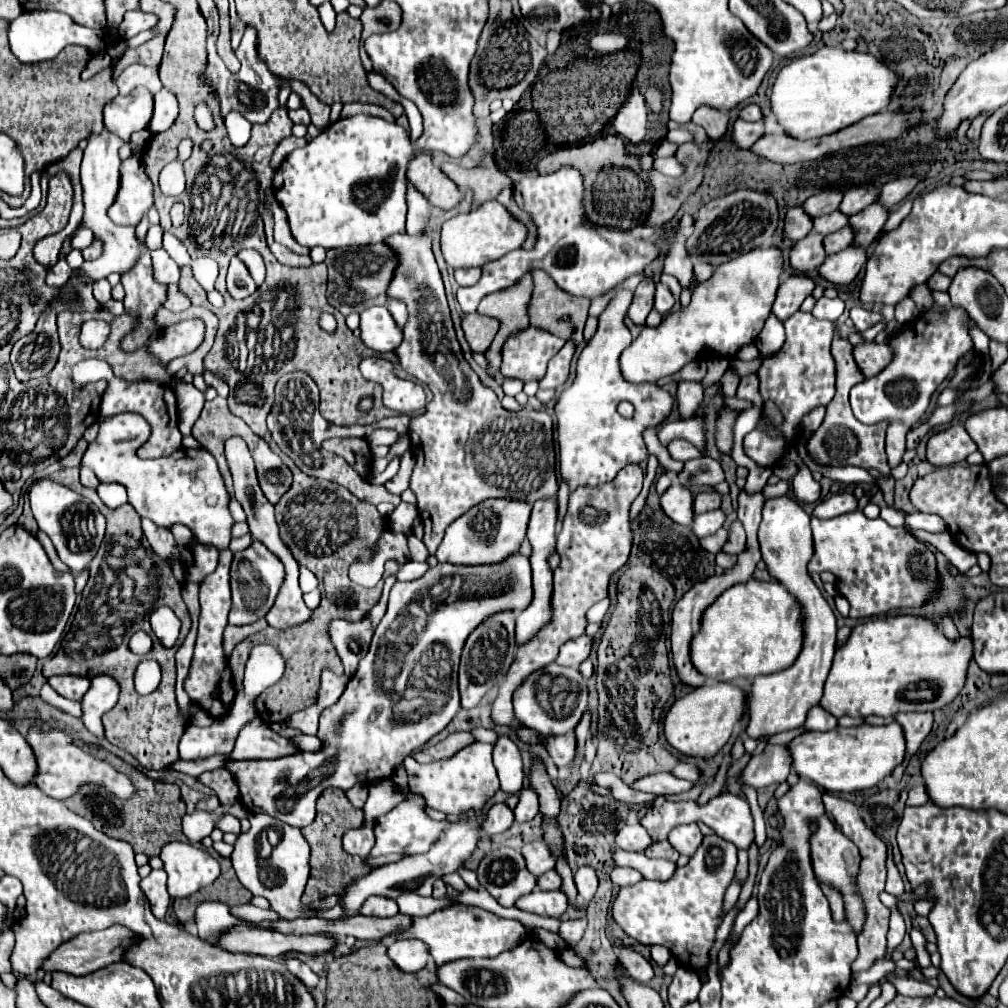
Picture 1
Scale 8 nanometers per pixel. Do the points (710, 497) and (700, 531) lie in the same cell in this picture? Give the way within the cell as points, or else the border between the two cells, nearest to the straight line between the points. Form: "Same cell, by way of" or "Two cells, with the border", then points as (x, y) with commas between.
Two cells, with the border (694, 514), (700, 515), (701, 513), (708, 513), (709, 511), (714, 511), (715, 509), (721, 508)

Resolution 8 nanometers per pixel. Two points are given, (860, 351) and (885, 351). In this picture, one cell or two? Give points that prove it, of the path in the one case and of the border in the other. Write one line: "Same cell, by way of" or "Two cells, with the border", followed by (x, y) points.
Same cell, by way of (873, 349)

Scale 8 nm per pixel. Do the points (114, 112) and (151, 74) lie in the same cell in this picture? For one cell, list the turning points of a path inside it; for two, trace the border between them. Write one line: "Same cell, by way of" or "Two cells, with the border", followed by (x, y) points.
Two cells, with the border (120, 94), (122, 96), (128, 95), (140, 86), (144, 86), (144, 88), (147, 88), (154, 94)

